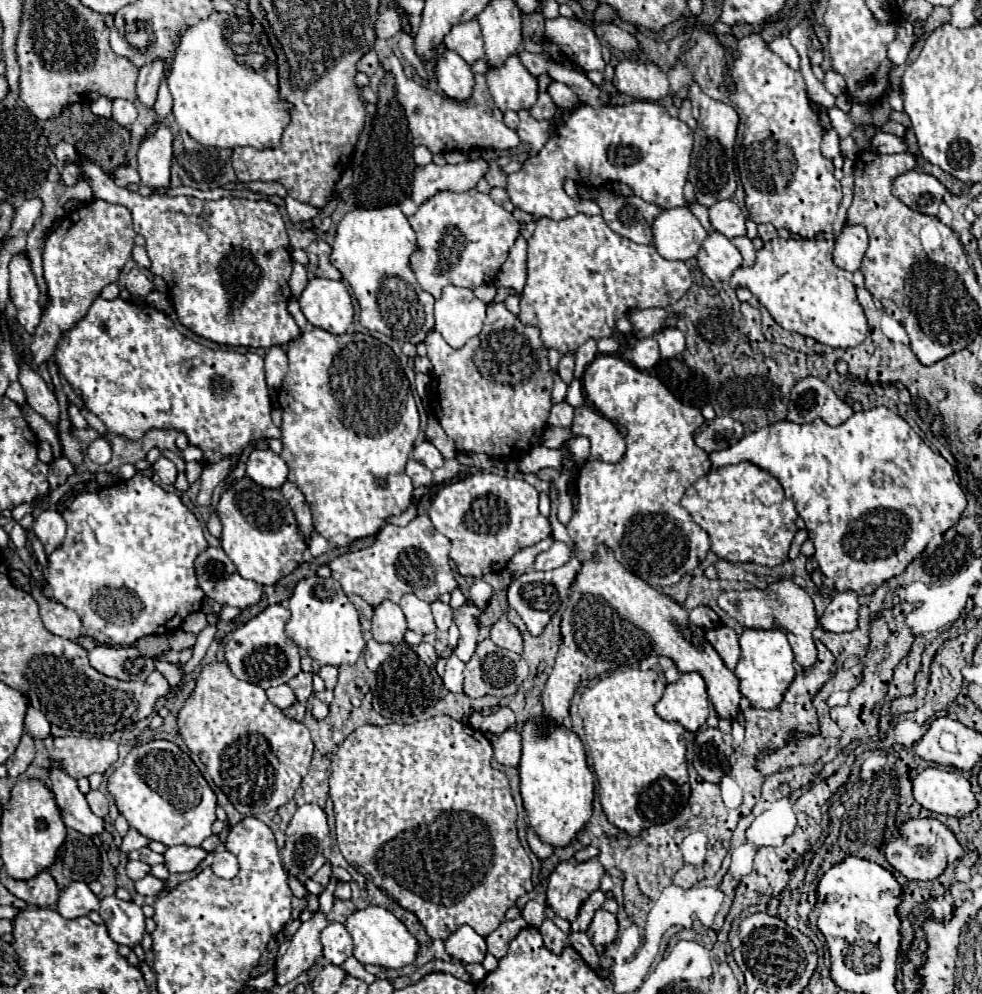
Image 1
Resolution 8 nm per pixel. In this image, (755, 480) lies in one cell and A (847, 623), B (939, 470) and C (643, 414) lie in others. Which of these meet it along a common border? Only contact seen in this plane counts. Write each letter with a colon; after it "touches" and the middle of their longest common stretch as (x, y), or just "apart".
A: apart
B: touches (770, 475)
C: touches (689, 512)

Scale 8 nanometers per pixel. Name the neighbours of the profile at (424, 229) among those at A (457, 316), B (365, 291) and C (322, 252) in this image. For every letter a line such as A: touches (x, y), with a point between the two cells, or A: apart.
A: touches (455, 286)
B: touches (411, 265)
C: apart

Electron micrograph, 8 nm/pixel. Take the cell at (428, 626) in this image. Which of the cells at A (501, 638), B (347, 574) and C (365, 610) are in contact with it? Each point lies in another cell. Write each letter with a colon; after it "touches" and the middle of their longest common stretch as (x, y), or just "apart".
A: apart
B: touches (415, 596)
C: apart

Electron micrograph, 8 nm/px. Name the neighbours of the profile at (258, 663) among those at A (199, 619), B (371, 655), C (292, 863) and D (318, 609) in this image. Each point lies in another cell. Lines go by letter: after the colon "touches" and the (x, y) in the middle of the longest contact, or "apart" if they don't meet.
A: apart
B: apart
C: apart
D: touches (285, 629)

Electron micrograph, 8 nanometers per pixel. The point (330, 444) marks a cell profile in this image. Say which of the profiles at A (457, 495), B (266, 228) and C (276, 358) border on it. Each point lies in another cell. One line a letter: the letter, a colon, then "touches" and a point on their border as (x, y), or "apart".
A: apart
B: touches (294, 338)
C: touches (285, 373)

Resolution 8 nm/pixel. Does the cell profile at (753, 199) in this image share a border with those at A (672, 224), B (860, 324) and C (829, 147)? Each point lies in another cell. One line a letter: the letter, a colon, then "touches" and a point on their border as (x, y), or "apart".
A: apart
B: touches (802, 237)
C: touches (820, 148)

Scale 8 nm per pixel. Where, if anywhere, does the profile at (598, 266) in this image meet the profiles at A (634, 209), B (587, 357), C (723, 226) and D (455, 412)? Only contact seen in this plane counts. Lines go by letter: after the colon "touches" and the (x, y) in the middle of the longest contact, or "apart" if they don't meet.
A: touches (621, 235)
B: touches (585, 341)
C: apart
D: touches (535, 326)

